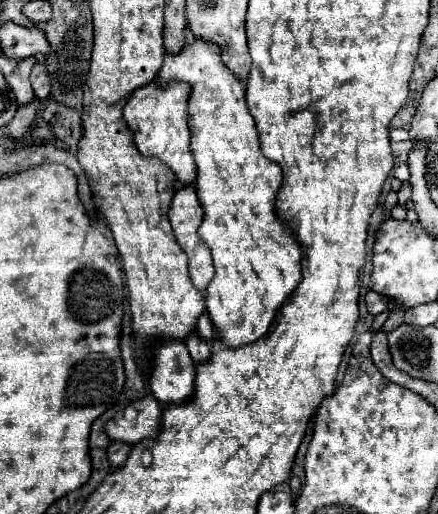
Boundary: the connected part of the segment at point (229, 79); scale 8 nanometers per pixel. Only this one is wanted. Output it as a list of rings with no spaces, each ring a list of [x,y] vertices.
[[[197,39],[179,55],[165,55],[157,81],[185,81],[191,85],[189,95],[189,129],[191,129],[191,153],[197,163],[197,195],[205,209],[199,237],[209,245],[215,265],[215,277],[207,287],[207,315],[219,335],[229,347],[241,347],[261,339],[283,301],[301,283],[301,247],[291,225],[281,225],[275,209],[277,193],[283,183],[283,171],[275,161],[263,157],[259,147],[259,133],[255,121],[245,105],[245,83],[239,81],[221,63],[221,53],[215,43]]]

